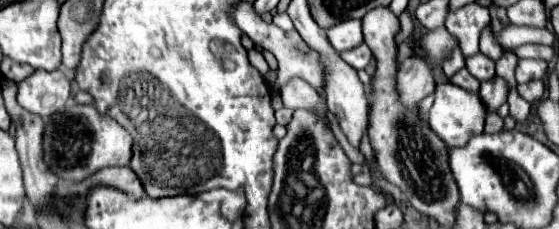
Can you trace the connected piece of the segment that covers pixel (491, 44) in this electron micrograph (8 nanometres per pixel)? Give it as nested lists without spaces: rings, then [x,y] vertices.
[[[486,26],[482,30],[482,34],[480,34],[480,52],[484,52],[492,60],[498,60],[502,56],[502,48],[500,48],[500,44],[494,38],[492,26]]]

